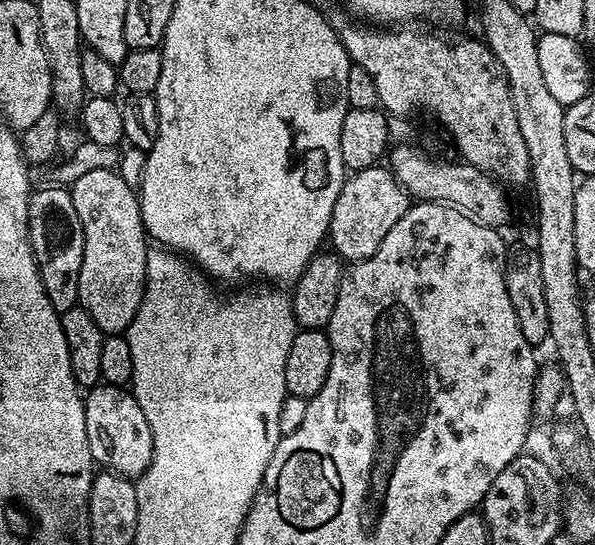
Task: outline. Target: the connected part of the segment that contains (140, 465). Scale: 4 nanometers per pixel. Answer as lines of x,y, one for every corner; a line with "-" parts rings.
100,383
86,394
83,406
89,447
96,462
123,477
137,479
141,476
153,459
153,431
135,394
122,385

